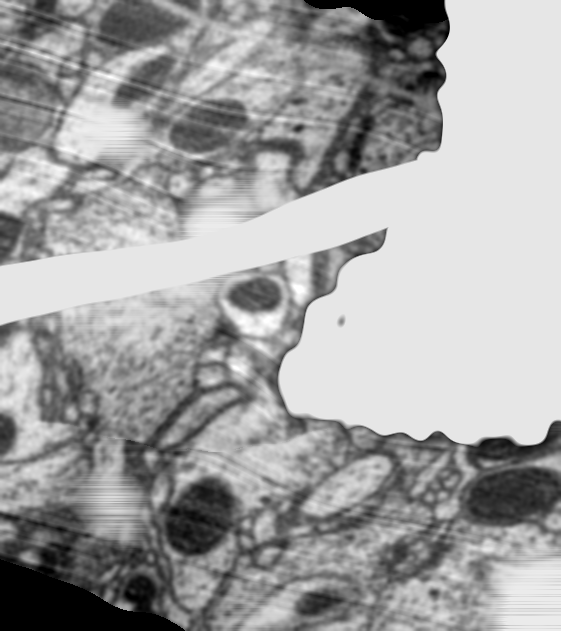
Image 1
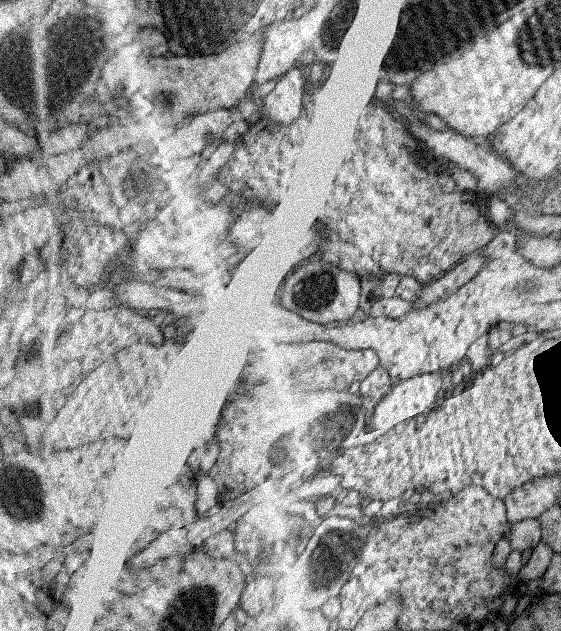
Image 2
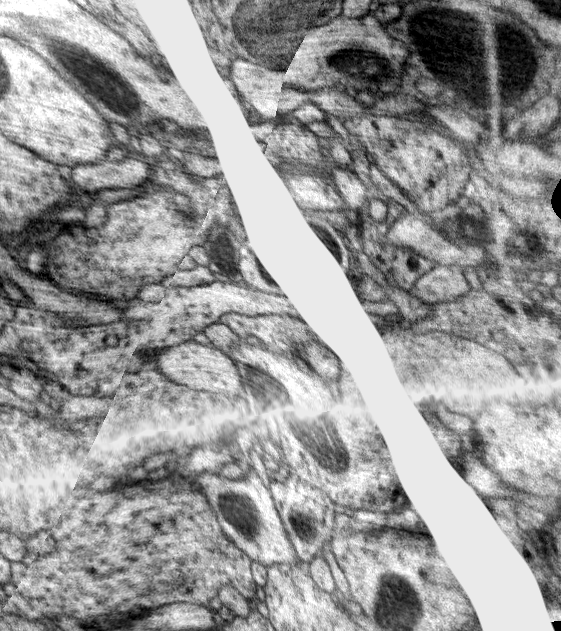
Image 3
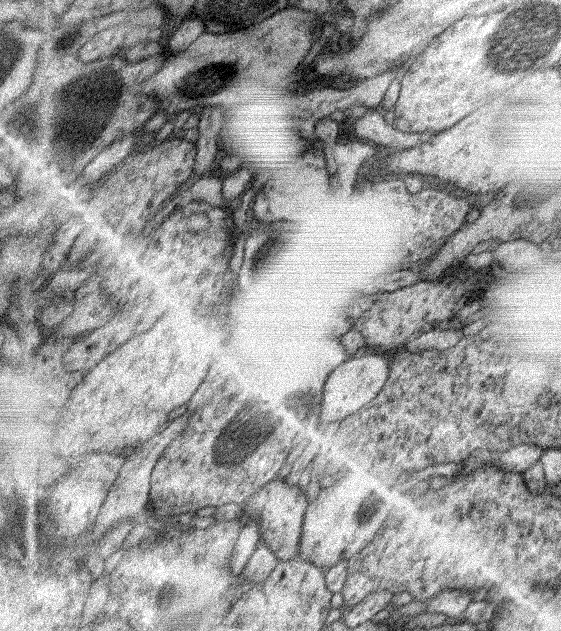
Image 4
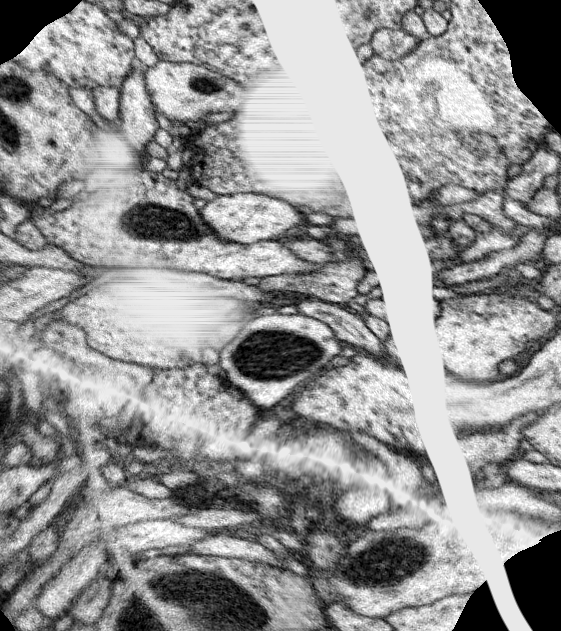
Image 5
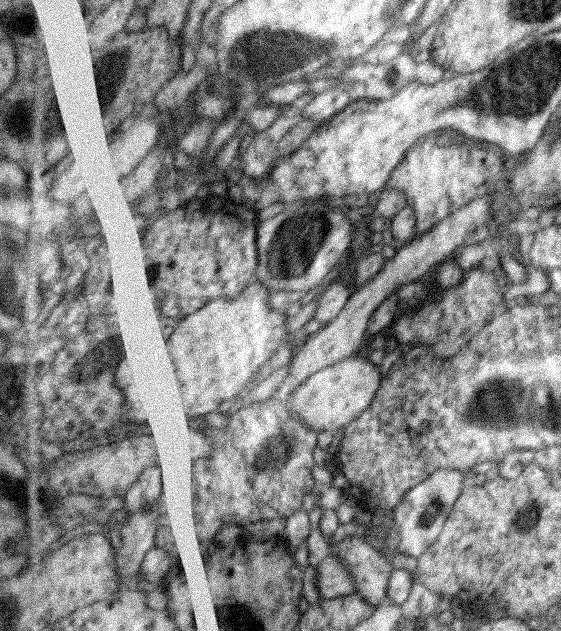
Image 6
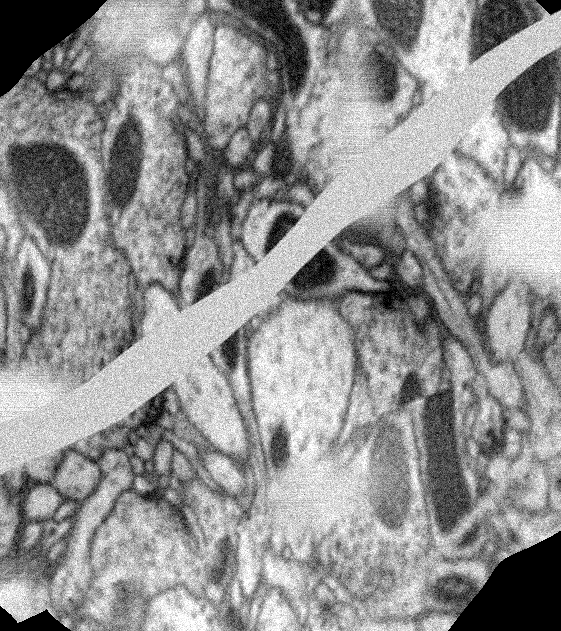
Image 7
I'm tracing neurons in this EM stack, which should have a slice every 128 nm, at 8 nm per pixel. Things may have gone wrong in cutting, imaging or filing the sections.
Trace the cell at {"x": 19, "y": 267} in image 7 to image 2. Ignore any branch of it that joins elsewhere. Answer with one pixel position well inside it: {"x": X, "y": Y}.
{"x": 329, "y": 556}

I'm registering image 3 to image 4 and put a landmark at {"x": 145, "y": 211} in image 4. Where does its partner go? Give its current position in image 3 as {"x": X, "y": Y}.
{"x": 408, "y": 177}

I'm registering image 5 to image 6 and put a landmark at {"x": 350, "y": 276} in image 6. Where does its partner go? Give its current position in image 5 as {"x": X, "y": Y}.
{"x": 320, "y": 296}

